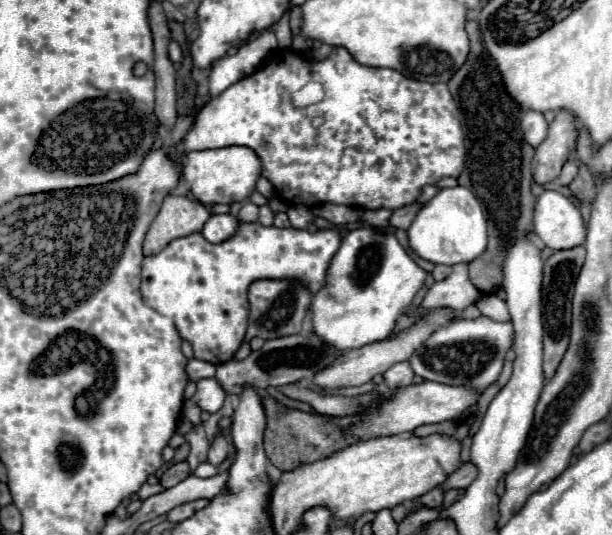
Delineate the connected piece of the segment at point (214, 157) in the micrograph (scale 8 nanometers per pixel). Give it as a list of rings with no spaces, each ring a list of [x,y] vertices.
[[[226,146],[216,150],[188,152],[182,162],[182,176],[190,184],[196,200],[202,204],[232,204],[242,202],[250,196],[260,178],[260,158],[246,146]]]

